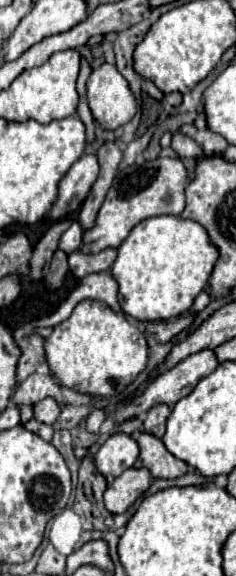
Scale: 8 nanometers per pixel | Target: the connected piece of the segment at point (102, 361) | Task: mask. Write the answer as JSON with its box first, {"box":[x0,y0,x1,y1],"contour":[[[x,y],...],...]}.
{"box":[44,300,148,398],"contour":[[[82,300],[74,308],[68,320],[56,324],[52,334],[44,340],[44,350],[46,350],[46,362],[50,366],[50,372],[60,386],[66,386],[74,392],[90,394],[96,398],[112,398],[122,394],[148,364],[146,334],[140,332],[136,322],[130,322],[124,314],[114,312],[108,304],[98,300]]]}

